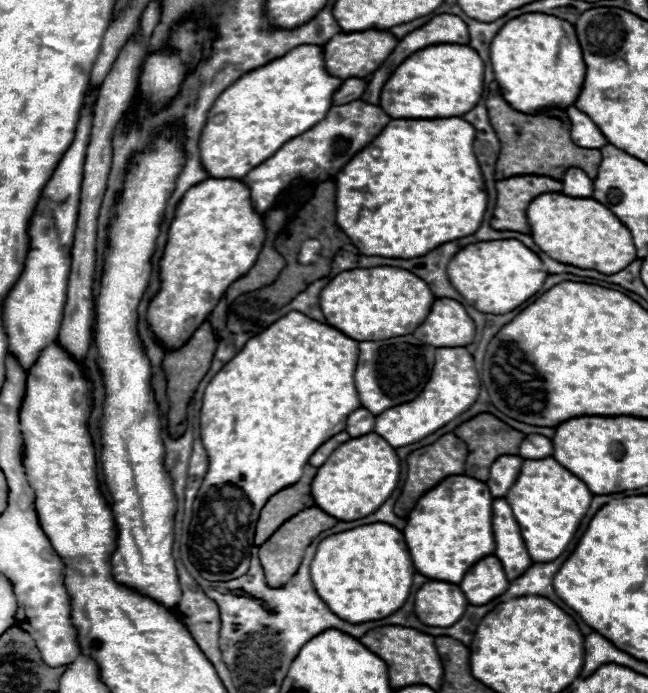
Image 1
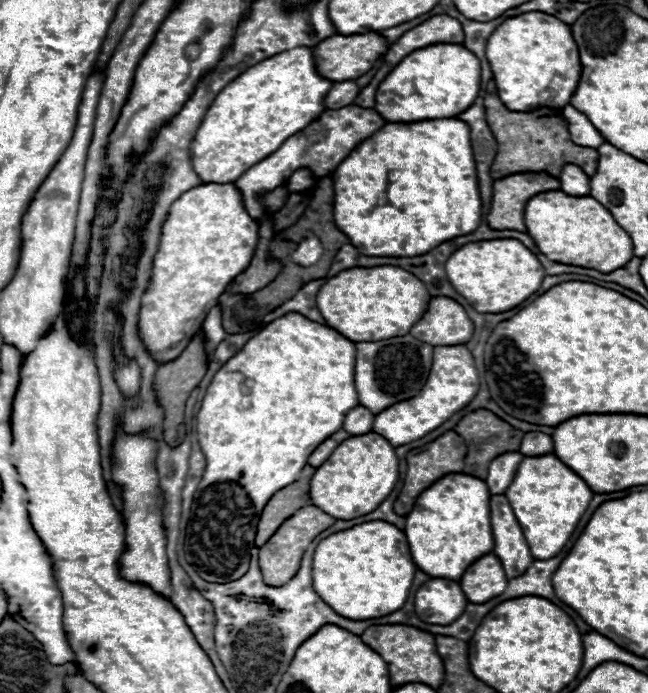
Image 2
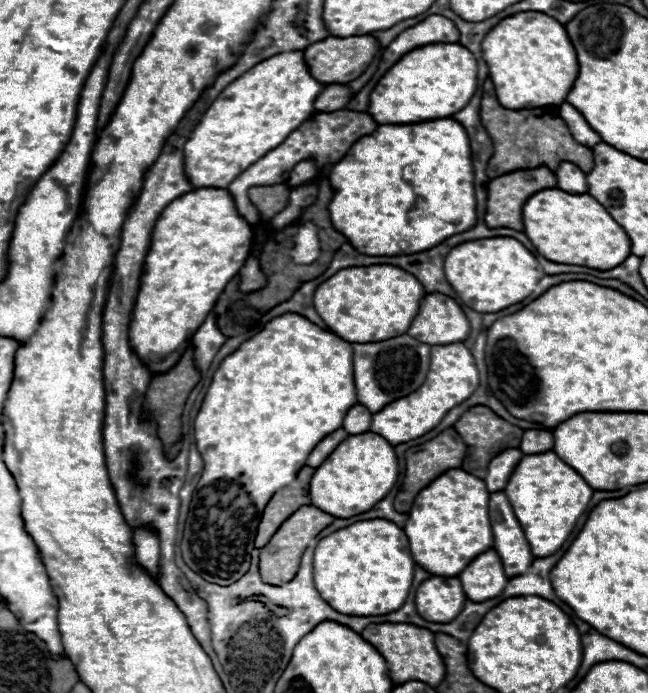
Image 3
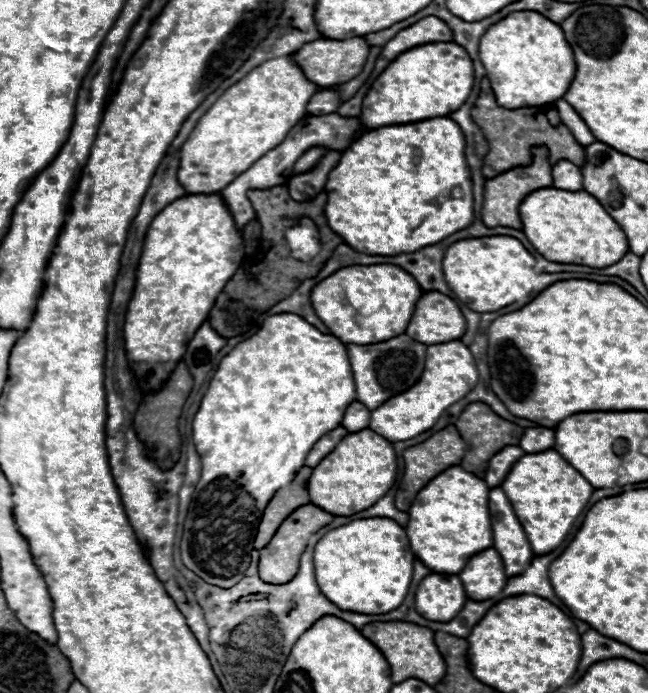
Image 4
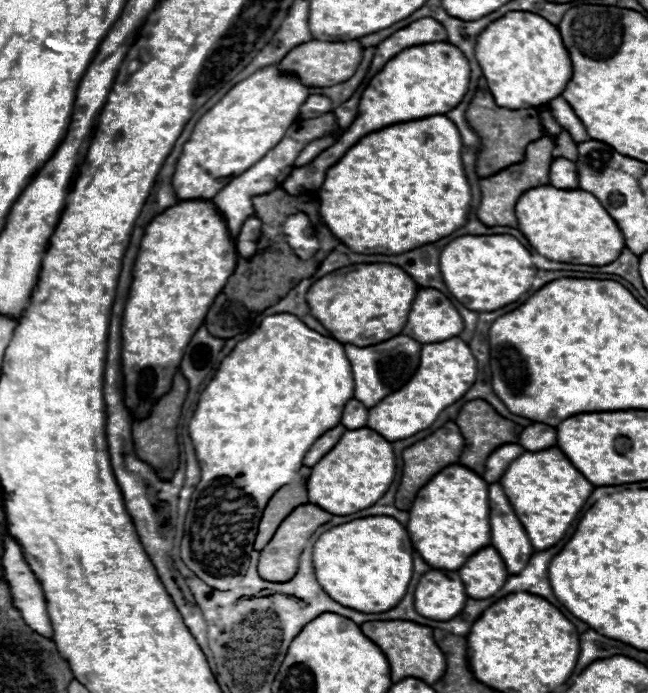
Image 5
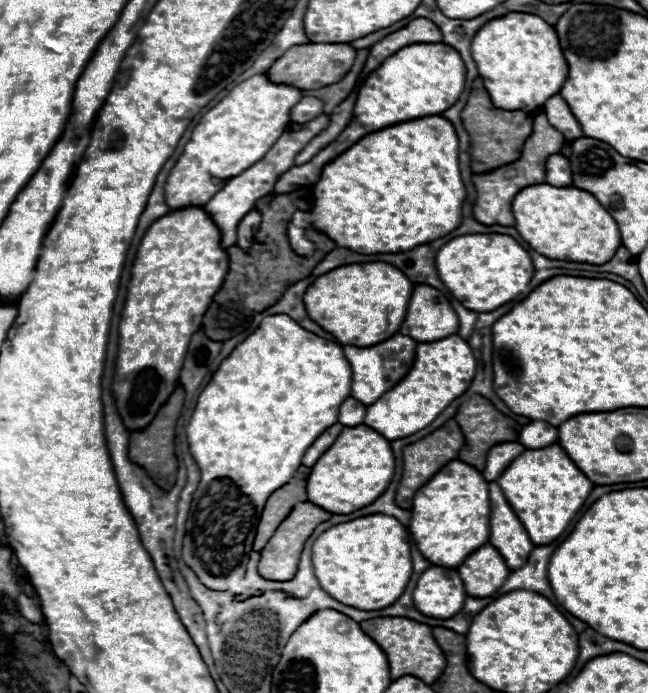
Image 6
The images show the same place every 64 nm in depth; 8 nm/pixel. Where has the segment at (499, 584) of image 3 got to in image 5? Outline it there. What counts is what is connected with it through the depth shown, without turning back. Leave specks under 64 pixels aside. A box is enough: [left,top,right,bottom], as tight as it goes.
[458,546,508,600]

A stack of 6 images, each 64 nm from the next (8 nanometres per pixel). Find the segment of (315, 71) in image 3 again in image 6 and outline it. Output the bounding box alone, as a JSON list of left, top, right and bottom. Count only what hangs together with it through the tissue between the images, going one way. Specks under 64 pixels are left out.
[268,42,356,90]

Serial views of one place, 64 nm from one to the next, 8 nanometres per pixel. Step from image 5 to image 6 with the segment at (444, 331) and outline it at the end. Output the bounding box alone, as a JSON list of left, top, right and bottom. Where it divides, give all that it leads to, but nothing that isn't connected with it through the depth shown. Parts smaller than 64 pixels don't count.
[400,286,458,342]

